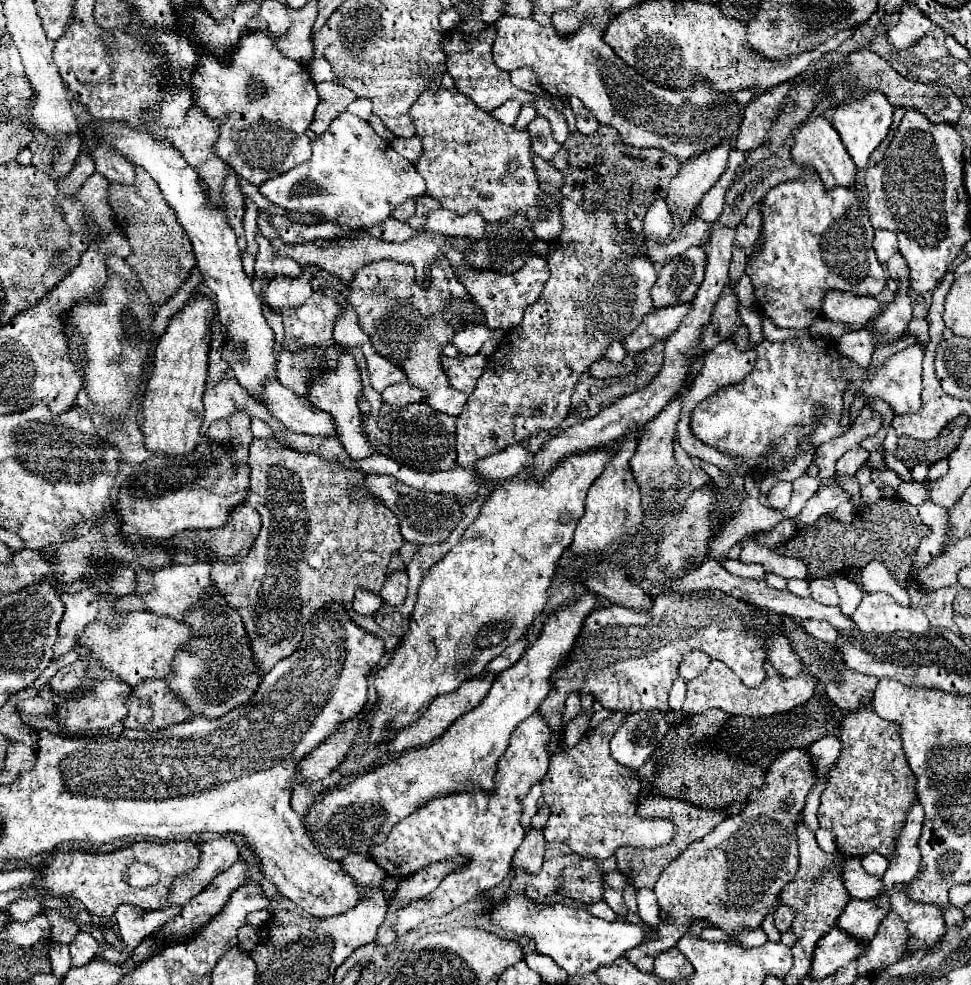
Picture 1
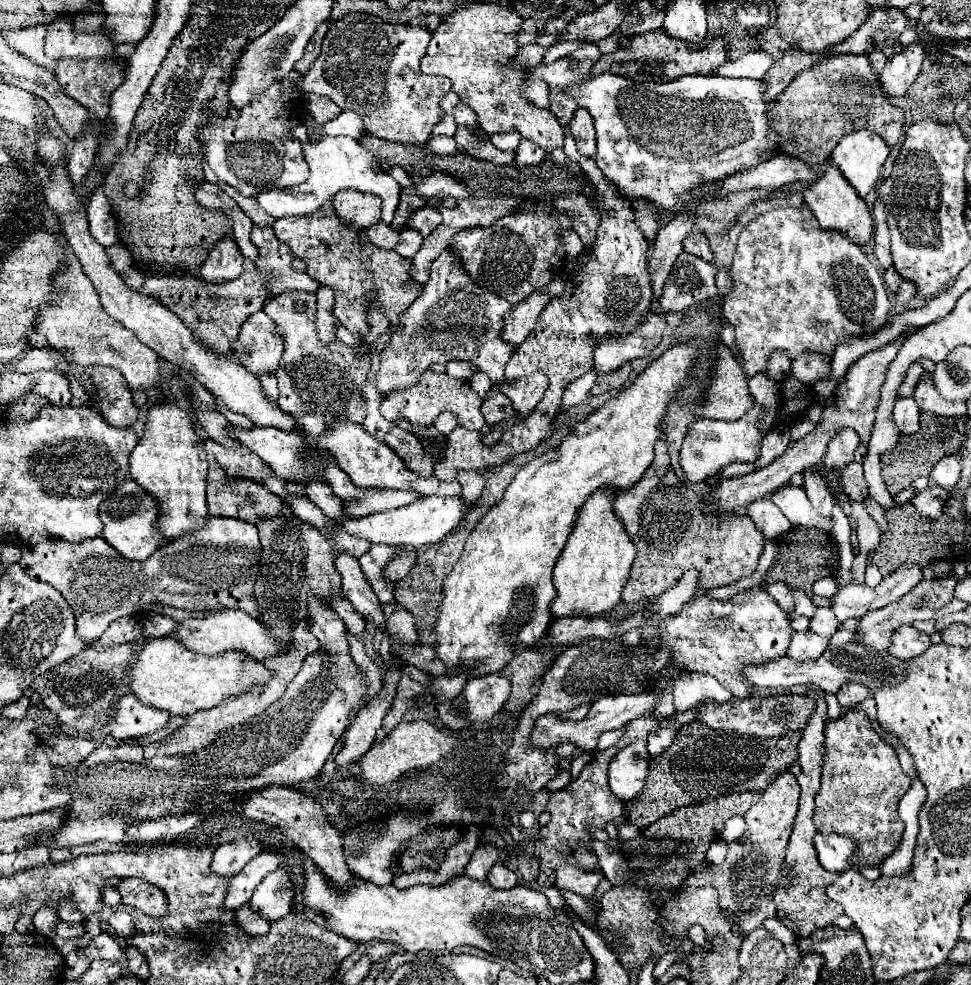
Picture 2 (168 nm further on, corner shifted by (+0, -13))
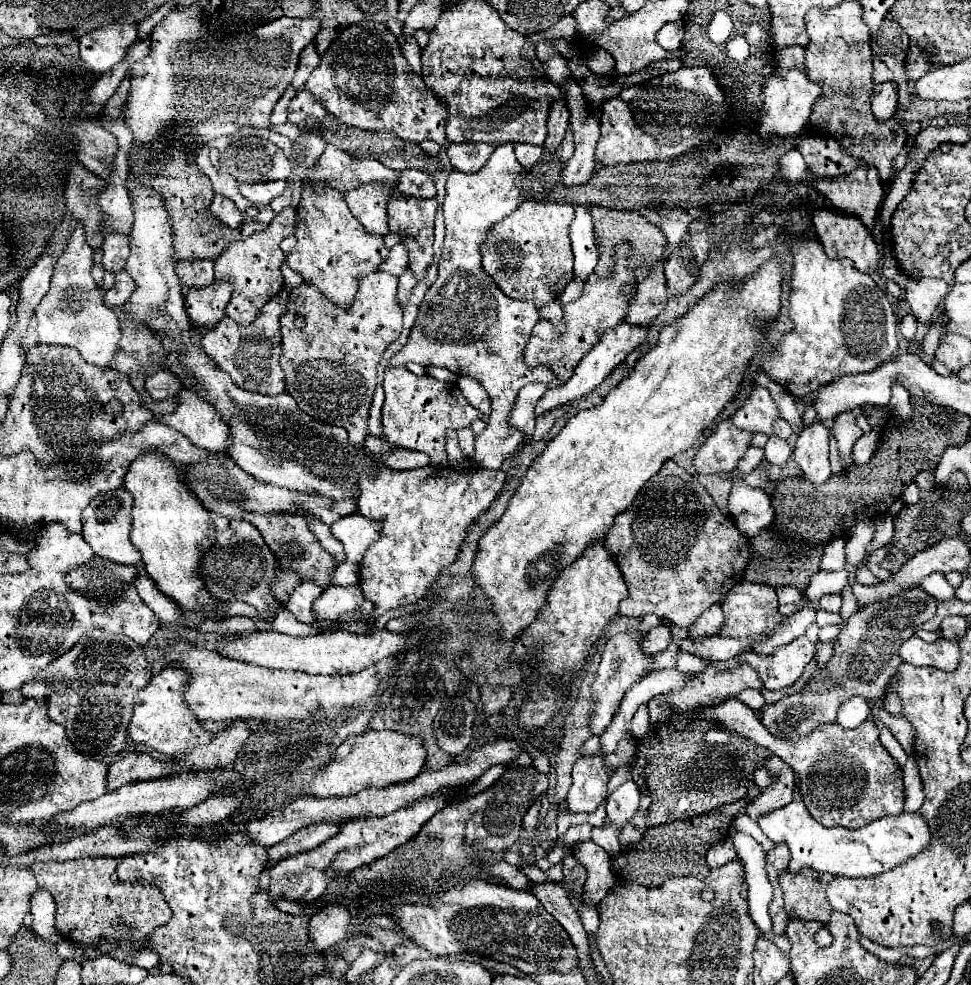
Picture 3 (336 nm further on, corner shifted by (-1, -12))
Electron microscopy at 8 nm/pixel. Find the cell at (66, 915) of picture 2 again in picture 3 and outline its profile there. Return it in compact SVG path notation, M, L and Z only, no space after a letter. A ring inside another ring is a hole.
M90 856L70 862L34 862L30 868L40 888L46 888L56 900L56 928L62 938L82 944L86 958L94 960L102 956L98 942L104 938L116 940L116 948L108 952L118 962L132 964L132 954L150 946L150 932L162 924L168 924L172 910L166 904L158 886L150 882L124 882L112 880L117 859L110 856ZM82 884L82 886L78 886ZM114 922L128 928L128 934L120 936L114 930Z

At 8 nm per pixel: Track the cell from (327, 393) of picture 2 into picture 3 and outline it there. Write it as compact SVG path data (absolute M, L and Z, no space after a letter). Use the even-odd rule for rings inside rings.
M386 272L366 274L358 280L358 292L354 302L348 308L342 308L328 298L310 282L304 282L290 290L290 298L286 302L286 314L280 318L282 326L282 370L286 374L286 392L298 402L300 410L304 410L314 420L344 426L350 434L350 442L362 446L366 438L366 420L368 408L372 404L374 388L376 388L376 366L382 358L382 352L388 344L392 344L402 330L402 308L396 302L396 286L398 278ZM296 316L304 318L304 328L296 328ZM334 342L342 348L342 360L322 360L334 354Z

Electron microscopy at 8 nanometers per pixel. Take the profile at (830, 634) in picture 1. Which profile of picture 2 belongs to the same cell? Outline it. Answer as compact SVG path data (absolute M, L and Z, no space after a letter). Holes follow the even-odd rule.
M803 631L803 633L793 633L787 657L793 659L817 659L823 655L823 651L827 649L829 639L813 633L813 631Z

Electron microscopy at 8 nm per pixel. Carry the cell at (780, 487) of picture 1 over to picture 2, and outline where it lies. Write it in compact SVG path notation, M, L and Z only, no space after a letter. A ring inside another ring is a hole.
M771 499L753 501L751 505L747 505L745 513L755 521L757 529L761 529L767 539L777 539L791 527L789 519L781 513L781 509Z

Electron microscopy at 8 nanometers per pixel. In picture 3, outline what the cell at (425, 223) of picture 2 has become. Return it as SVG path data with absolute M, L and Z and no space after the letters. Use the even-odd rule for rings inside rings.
M392 194L388 202L388 228L390 232L396 232L402 240L402 244L408 248L408 268L416 276L418 282L424 280L428 266L432 264L432 242L434 242L434 214L436 214L436 198L422 200L422 198L410 198L404 194Z

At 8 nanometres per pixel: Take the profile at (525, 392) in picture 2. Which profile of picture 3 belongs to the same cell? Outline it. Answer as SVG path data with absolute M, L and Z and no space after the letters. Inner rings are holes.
M510 142L496 146L488 162L476 172L476 174L462 174L462 172L452 172L446 182L446 198L444 198L444 218L446 218L446 240L442 246L442 258L438 264L438 280L430 286L430 290L424 296L424 302L420 306L420 318L422 320L422 330L412 330L408 344L406 344L406 358L410 362L422 364L422 366L442 366L458 376L470 376L480 382L480 386L488 392L488 396L494 402L494 416L488 418L486 428L476 436L474 440L474 462L480 464L480 468L492 468L500 470L504 458L514 454L518 446L524 442L524 436L518 432L512 432L508 426L508 414L512 410L512 404L516 400L518 390L528 384L528 382L544 382L550 384L554 380L554 372L546 366L536 366L530 368L524 362L524 348L528 344L528 338L532 334L534 324L542 318L540 310L532 302L518 302L506 298L502 290L496 286L496 282L484 272L482 268L482 250L480 246L488 238L488 230L492 230L494 224L498 224L502 218L512 214L520 202L528 198L536 198L534 190L530 188L532 180L542 180L544 182L544 192L548 188L556 186L560 182L564 166L554 160L540 162L532 168L524 168L516 156L514 148Z

